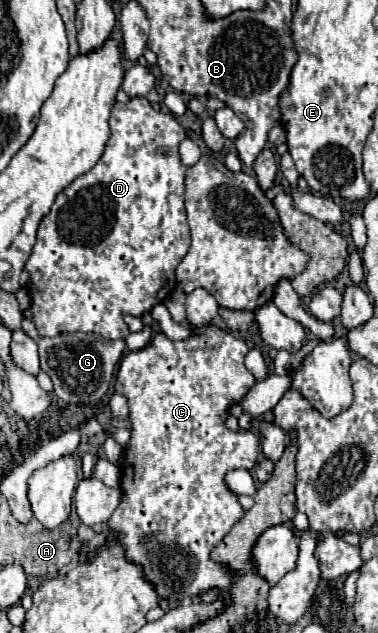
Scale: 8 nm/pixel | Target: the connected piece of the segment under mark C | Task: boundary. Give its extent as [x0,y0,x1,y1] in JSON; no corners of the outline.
[109,323,259,601]

